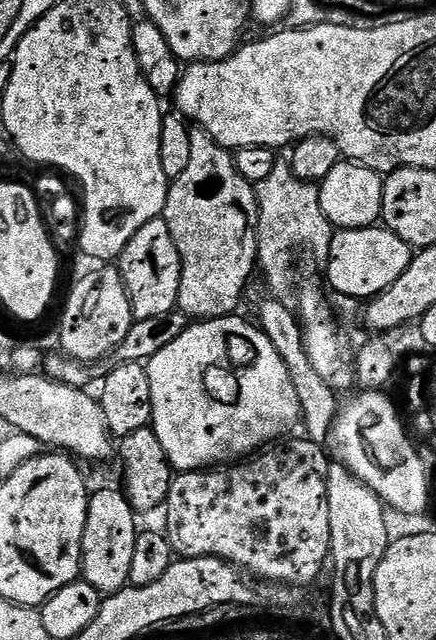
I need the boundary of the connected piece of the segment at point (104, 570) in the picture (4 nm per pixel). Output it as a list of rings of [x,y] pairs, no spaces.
[[[120,488],[101,489],[89,498],[87,527],[81,544],[81,572],[83,580],[91,583],[103,595],[118,593],[129,585],[131,558],[139,532],[138,514],[129,505],[129,498]]]

